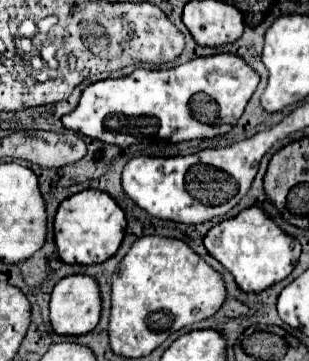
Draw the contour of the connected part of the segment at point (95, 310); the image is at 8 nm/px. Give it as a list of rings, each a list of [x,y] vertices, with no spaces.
[[[74,274],[62,278],[52,292],[50,300],[50,322],[52,328],[62,336],[82,336],[96,328],[102,312],[102,298],[100,298],[100,286],[92,276]]]

